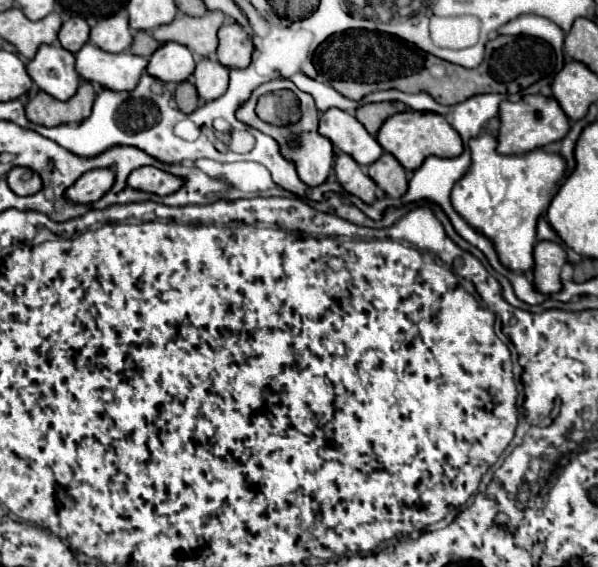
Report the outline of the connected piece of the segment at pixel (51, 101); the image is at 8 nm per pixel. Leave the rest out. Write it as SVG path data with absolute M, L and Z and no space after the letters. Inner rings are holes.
M83 81L77 93L69 101L59 101L45 91L39 91L27 101L25 113L31 123L53 127L61 123L79 123L89 117L95 101L95 89L89 81Z

